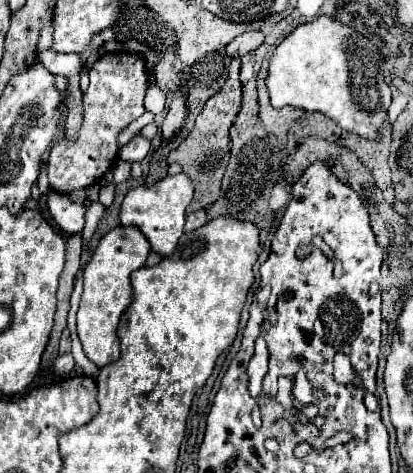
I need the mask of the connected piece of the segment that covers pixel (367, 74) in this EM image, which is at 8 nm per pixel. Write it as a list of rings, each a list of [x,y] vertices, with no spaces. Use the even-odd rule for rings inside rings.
[[[320,16],[312,22],[300,24],[274,52],[268,68],[266,86],[270,92],[270,104],[274,108],[294,106],[308,112],[320,112],[334,120],[346,132],[354,132],[368,140],[378,140],[380,126],[386,122],[386,110],[390,106],[390,86],[384,80],[384,54],[364,36],[356,34],[352,28],[332,20],[328,16]]]

